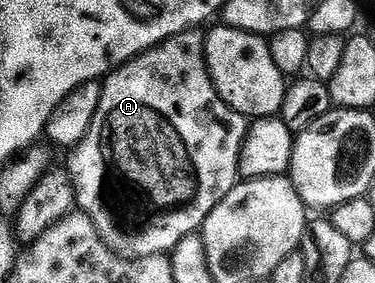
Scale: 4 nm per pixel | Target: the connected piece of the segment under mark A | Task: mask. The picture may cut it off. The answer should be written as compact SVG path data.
M191 30L181 36L165 40L157 48L142 54L140 59L116 68L105 77L99 108L92 118L90 129L77 147L73 149L68 171L74 183L74 199L83 212L92 212L91 222L101 234L102 240L115 256L125 257L133 249L130 240L116 234L116 228L100 210L96 202L94 182L104 178L104 160L102 154L108 154L104 146L106 130L120 128L122 144L134 144L134 154L144 156L142 162L134 164L188 164L192 158L198 164L202 178L202 196L204 204L198 202L167 223L166 230L156 230L153 235L141 235L136 247L139 257L151 253L158 258L158 249L166 251L166 245L176 247L188 236L188 230L197 233L205 224L208 214L240 183L242 167L242 145L246 142L248 131L247 117L231 108L210 77L206 65L206 49L203 37Z

